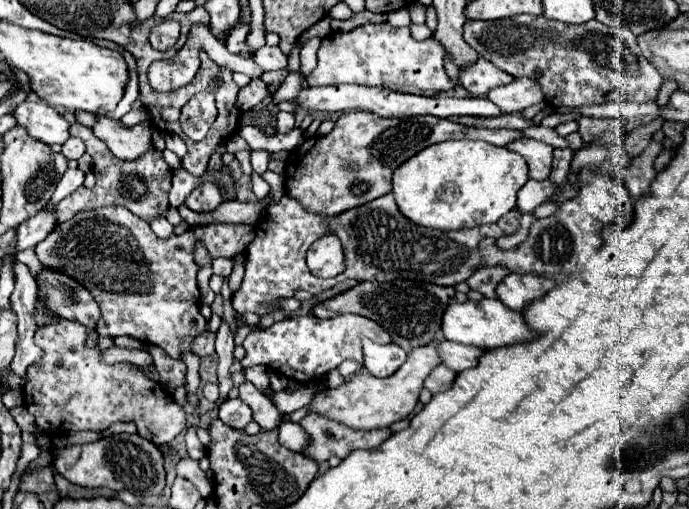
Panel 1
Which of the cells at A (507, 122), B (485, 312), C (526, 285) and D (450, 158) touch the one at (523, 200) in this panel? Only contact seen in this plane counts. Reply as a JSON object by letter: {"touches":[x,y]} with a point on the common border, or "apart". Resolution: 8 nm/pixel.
{"A":"apart","B":"apart","C":"apart","D":{"touches":[518,191]}}

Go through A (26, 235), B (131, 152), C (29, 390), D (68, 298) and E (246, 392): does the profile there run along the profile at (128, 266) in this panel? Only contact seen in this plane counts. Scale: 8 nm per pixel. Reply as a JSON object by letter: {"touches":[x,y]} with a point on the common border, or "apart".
{"A":{"touches":[45,237]},"B":"apart","C":{"touches":[105,335]},"D":{"touches":[82,285]},"E":"apart"}

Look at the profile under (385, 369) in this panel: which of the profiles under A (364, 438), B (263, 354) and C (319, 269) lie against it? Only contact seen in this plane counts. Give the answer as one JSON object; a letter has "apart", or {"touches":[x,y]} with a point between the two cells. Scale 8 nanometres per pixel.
{"A":"apart","B":{"touches":[372,341]},"C":"apart"}

